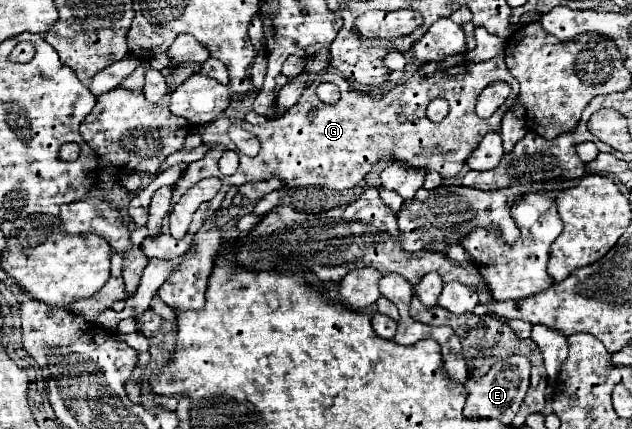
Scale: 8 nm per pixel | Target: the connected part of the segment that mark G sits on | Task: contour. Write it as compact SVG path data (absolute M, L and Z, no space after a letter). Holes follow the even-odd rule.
M498 53L498 57L492 57L490 61L480 61L480 63L464 61L460 65L450 67L450 69L440 69L430 77L414 71L402 85L392 87L380 99L374 99L368 93L352 89L338 73L328 73L328 71L314 73L310 77L302 97L298 99L298 103L292 109L288 109L284 115L272 117L262 125L250 125L244 119L232 119L232 117L220 117L220 119L214 119L214 121L202 125L198 129L198 133L202 137L202 143L208 145L208 151L200 161L190 163L186 173L174 183L169 212L192 185L196 185L198 181L202 181L206 177L222 179L222 187L220 187L218 195L212 201L206 201L198 207L184 239L176 241L170 237L168 227L170 213L168 213L162 221L160 235L146 237L140 247L144 249L144 253L148 257L158 257L158 259L172 259L172 257L186 253L196 231L198 231L198 225L202 225L202 221L206 221L206 217L210 217L210 213L214 213L214 209L220 207L220 203L224 201L224 195L230 191L230 187L236 187L236 185L240 187L240 185L250 183L250 181L262 181L266 177L278 177L278 179L282 179L282 183L286 187L316 185L316 187L328 187L328 189L344 191L344 189L358 185L364 179L364 175L370 173L372 167L380 159L388 157L394 161L412 165L416 169L424 169L428 173L436 171L444 179L452 179L460 173L468 155L478 145L478 141L482 141L482 137L488 131L500 131L500 119L512 107L512 97L518 97L518 81L506 69L504 53ZM322 81L330 81L330 83L336 83L340 87L342 97L338 103L328 105L328 103L322 103L318 99L316 87ZM490 81L506 81L506 83L510 83L512 91L510 91L508 99L496 109L496 113L490 119L480 119L474 113L474 105L476 105L480 91ZM436 97L446 99L450 105L450 113L446 115L446 119L442 123L432 123L426 117L426 107ZM312 107L318 109L318 115L314 119L306 119L306 113ZM230 125L240 125L242 129L248 129L252 135L258 137L262 147L260 147L260 153L256 157L240 155L238 171L232 177L230 175L226 177L218 169L218 159L220 159L224 149L236 151L236 145L228 137Z

